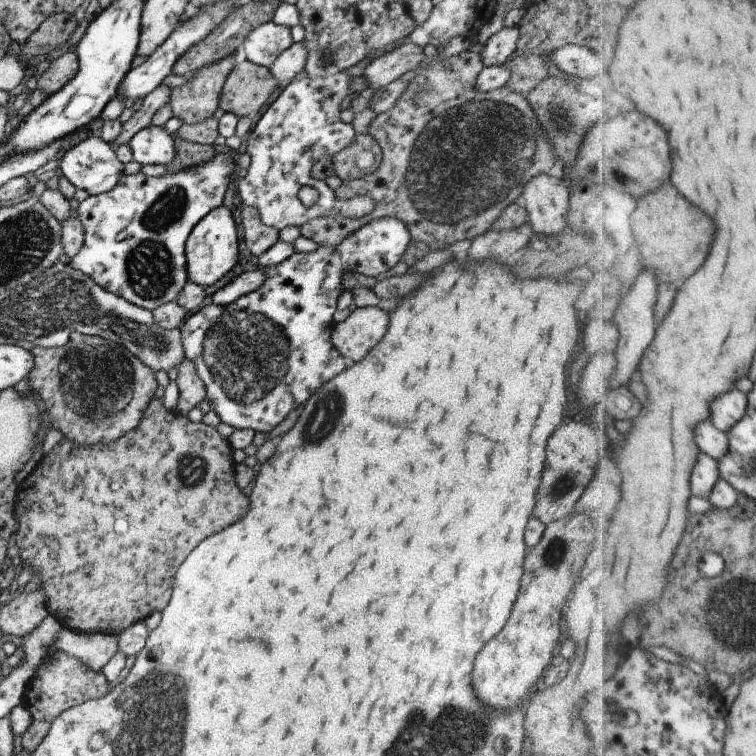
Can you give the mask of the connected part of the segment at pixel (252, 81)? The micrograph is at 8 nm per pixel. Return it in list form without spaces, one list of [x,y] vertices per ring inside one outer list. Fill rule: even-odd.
[[[247,60],[233,66],[228,72],[220,90],[218,107],[237,118],[255,114],[265,106],[271,92],[277,88],[276,78],[268,67],[262,67]]]

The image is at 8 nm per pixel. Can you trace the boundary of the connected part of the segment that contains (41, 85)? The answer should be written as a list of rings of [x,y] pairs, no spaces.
[[[65,53],[50,61],[33,88],[38,88],[48,97],[50,94],[56,93],[66,82],[69,82],[77,69],[75,53]]]

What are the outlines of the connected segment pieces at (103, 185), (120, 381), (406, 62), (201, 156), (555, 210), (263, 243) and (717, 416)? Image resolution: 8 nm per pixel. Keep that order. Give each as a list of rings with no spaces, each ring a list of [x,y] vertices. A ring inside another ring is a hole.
[[[90,135],[78,144],[71,146],[58,160],[62,175],[79,190],[85,190],[89,195],[104,193],[117,184],[123,174],[123,164],[117,160],[115,151],[103,139]]]
[[[73,331],[64,345],[53,348],[33,346],[30,353],[34,365],[26,376],[31,388],[29,396],[38,402],[41,410],[46,408],[52,426],[61,431],[62,437],[67,437],[76,445],[105,444],[133,430],[141,420],[144,408],[153,398],[157,386],[152,368],[144,365],[125,347],[116,347],[100,336]]]
[[[403,41],[402,45],[393,48],[390,52],[377,55],[363,68],[361,77],[373,90],[384,89],[401,73],[414,70],[423,63],[424,55],[421,47]]]
[[[175,133],[170,134],[175,145],[175,154],[164,168],[167,172],[178,171],[185,167],[201,164],[209,160],[214,150],[211,145],[202,145],[180,139]]]
[[[541,173],[529,179],[519,195],[533,234],[554,235],[564,227],[568,211],[568,188],[556,173]]]
[[[243,207],[240,216],[243,242],[253,256],[262,255],[278,240],[278,230],[261,222],[256,208]]]
[[[729,390],[711,402],[711,422],[727,432],[745,416],[748,407],[747,394],[739,390]]]

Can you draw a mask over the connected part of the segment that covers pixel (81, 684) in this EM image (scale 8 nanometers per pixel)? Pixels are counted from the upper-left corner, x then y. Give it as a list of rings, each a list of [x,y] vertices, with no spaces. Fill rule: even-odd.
[[[51,649],[36,669],[33,678],[27,683],[21,699],[21,705],[30,714],[30,725],[20,736],[24,755],[31,752],[41,742],[53,720],[61,712],[85,701],[105,696],[105,693],[109,692],[107,683],[102,671],[91,670],[77,657]]]

